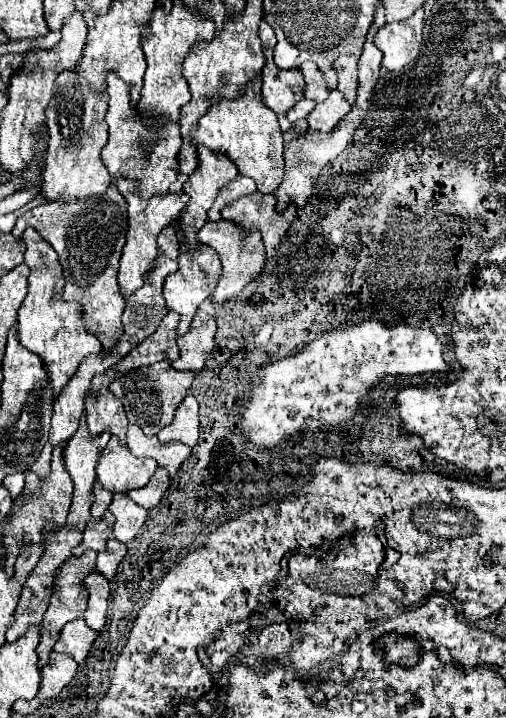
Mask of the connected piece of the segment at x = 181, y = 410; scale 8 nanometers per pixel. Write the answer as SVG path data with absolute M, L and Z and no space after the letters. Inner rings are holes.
M188 394L184 398L184 402L180 402L172 424L168 424L168 426L164 426L164 430L160 430L158 440L160 442L178 440L188 446L196 444L196 440L198 440L198 402L192 394Z

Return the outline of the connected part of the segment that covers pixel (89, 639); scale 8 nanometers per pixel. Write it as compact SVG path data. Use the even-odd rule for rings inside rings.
M76 618L62 628L54 650L66 652L66 654L74 656L76 662L82 662L88 656L94 638L96 638L96 630L88 628L82 618Z

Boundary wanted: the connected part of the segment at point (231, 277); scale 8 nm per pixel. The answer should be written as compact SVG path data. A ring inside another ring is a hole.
M220 218L218 222L206 222L200 230L198 230L198 240L202 244L212 246L222 262L222 274L218 278L216 290L214 290L214 300L218 300L220 304L224 304L224 300L228 300L230 296L238 294L246 284L250 284L254 278L258 278L258 274L264 268L264 242L260 238L260 234L252 232L248 234L246 230L240 230L240 226L236 226L236 222L228 222L224 218Z

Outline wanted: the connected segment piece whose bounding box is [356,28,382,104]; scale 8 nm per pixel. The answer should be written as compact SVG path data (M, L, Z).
M370 28L368 38L364 42L364 52L362 52L360 62L358 62L358 96L356 96L358 104L368 102L368 98L372 94L372 88L376 86L378 76L380 76L382 52L372 42L374 34L376 34L376 28Z

